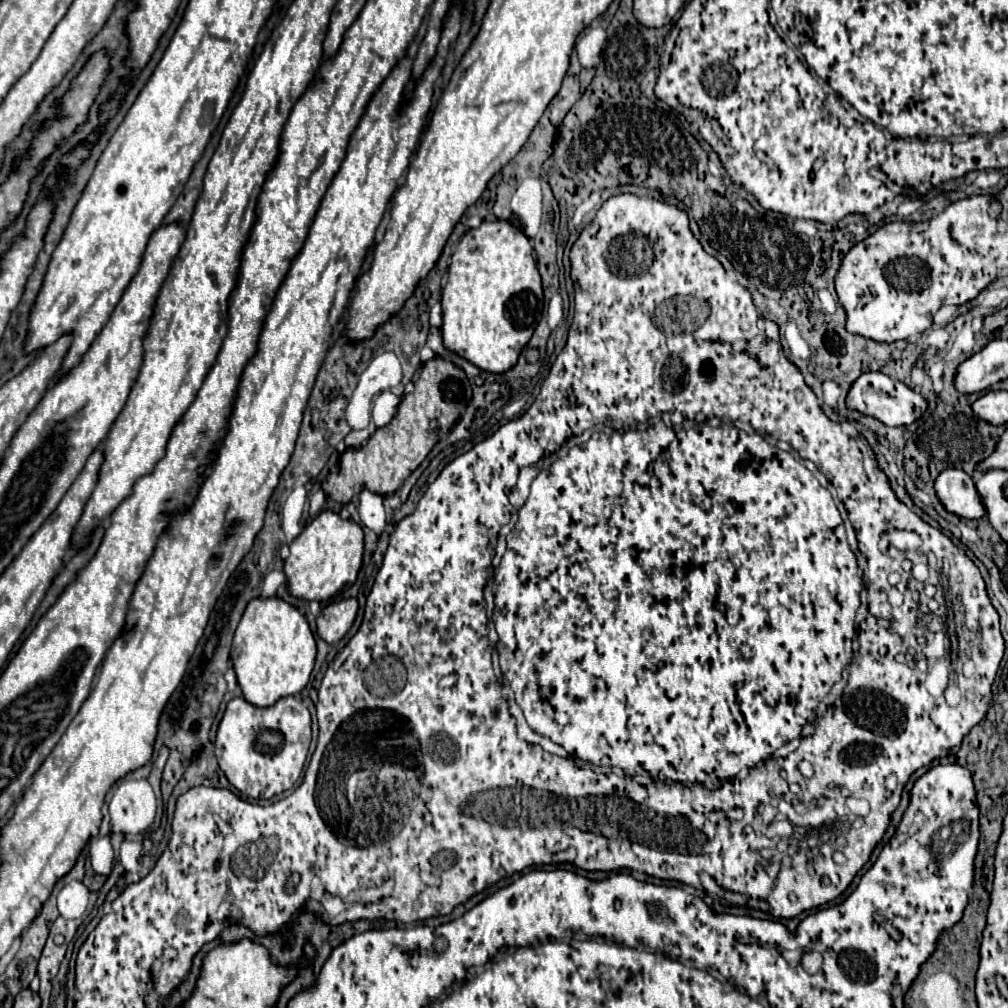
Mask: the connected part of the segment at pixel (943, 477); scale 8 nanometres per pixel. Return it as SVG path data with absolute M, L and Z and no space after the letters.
M944 469L934 481L934 491L948 513L964 519L982 519L986 515L972 477L962 469Z

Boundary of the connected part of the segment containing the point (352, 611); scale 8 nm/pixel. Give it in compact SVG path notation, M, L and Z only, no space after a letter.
M344 599L338 603L326 605L320 615L316 617L316 633L322 641L328 645L338 643L348 629L352 627L358 611L358 601L356 599Z

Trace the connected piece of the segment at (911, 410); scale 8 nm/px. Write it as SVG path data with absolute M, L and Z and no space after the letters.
M864 373L850 385L850 391L846 395L846 407L856 409L862 415L870 415L888 427L898 427L898 425L910 425L916 419L920 419L928 403L922 395L918 395L898 379L892 379L884 373Z

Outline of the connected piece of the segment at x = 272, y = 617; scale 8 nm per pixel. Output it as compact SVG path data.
M256 597L248 603L234 633L230 661L242 689L242 697L256 707L270 707L280 697L298 695L312 673L316 641L306 617L290 603Z

